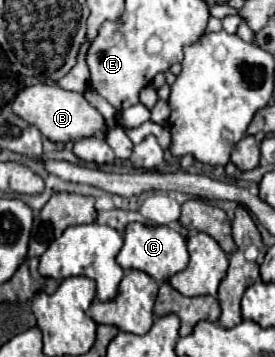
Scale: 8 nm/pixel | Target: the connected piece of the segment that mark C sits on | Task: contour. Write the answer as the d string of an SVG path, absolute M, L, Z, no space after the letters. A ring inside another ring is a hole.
M131 223L125 229L123 239L125 239L125 245L117 255L117 263L123 269L145 271L155 281L169 281L175 273L183 271L189 263L189 253L187 253L187 245L185 245L183 235L165 227L165 225L149 227L149 225L143 225L143 223Z

